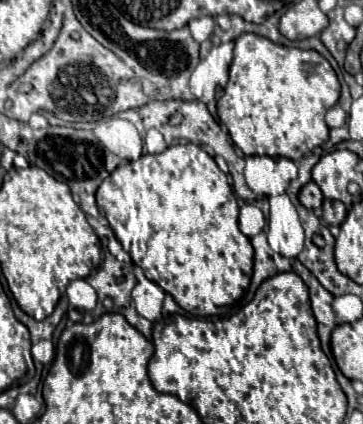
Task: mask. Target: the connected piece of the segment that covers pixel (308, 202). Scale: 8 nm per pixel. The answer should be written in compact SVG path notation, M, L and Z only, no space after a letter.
M309 181L309 183L301 189L301 193L299 193L299 201L301 201L303 207L307 207L307 209L319 209L321 203L323 203L323 193L321 193L321 189L319 189L313 181Z

